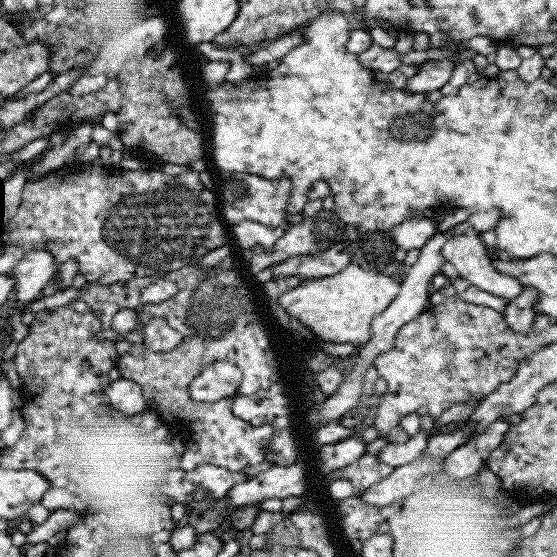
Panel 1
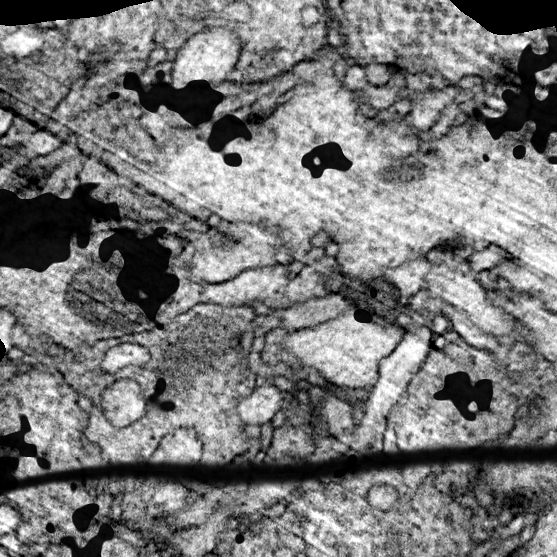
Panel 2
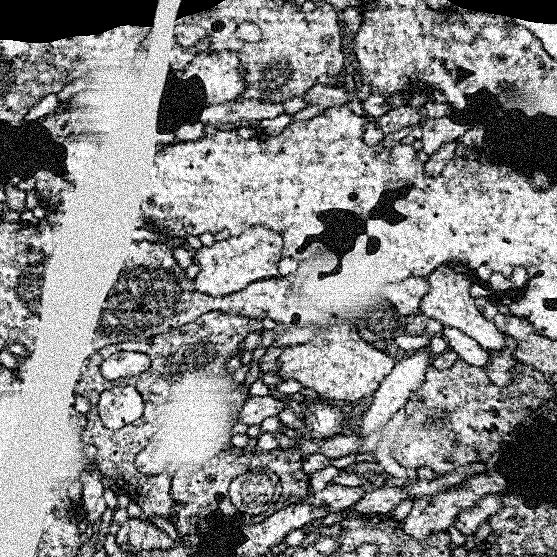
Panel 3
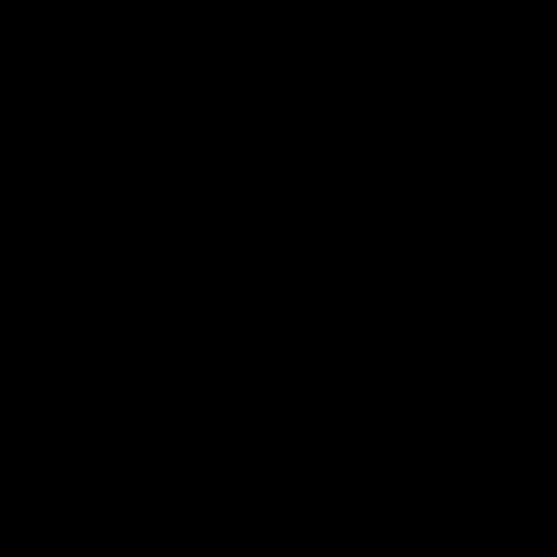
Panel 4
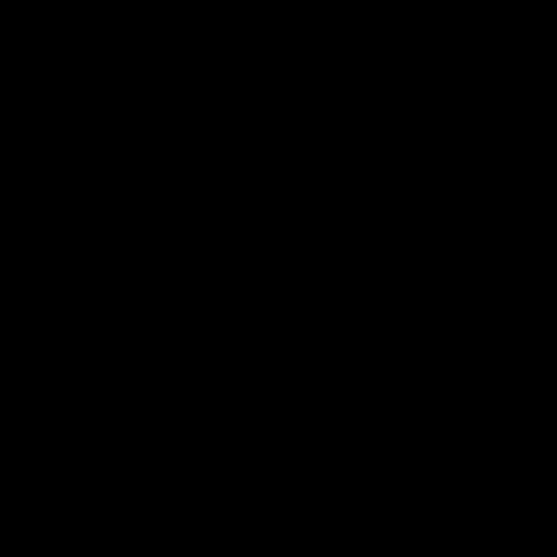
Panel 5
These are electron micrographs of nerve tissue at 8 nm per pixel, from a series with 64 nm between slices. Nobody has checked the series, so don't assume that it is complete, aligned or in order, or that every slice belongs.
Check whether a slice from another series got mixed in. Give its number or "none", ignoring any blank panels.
none

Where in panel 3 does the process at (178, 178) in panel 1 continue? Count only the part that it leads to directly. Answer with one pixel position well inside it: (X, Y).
(22, 287)

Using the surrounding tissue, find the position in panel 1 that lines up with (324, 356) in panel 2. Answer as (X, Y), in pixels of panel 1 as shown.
(314, 314)

